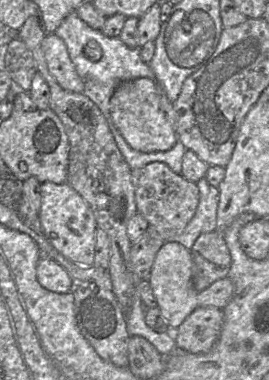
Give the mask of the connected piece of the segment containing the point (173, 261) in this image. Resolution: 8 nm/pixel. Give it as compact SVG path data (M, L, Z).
M165 242L158 250L148 278L163 318L172 331L199 307L192 282L193 258L191 251L177 242Z

